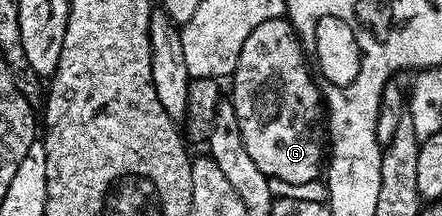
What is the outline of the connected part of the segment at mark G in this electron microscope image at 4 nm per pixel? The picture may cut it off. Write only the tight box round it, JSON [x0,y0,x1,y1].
[232,19,324,184]

